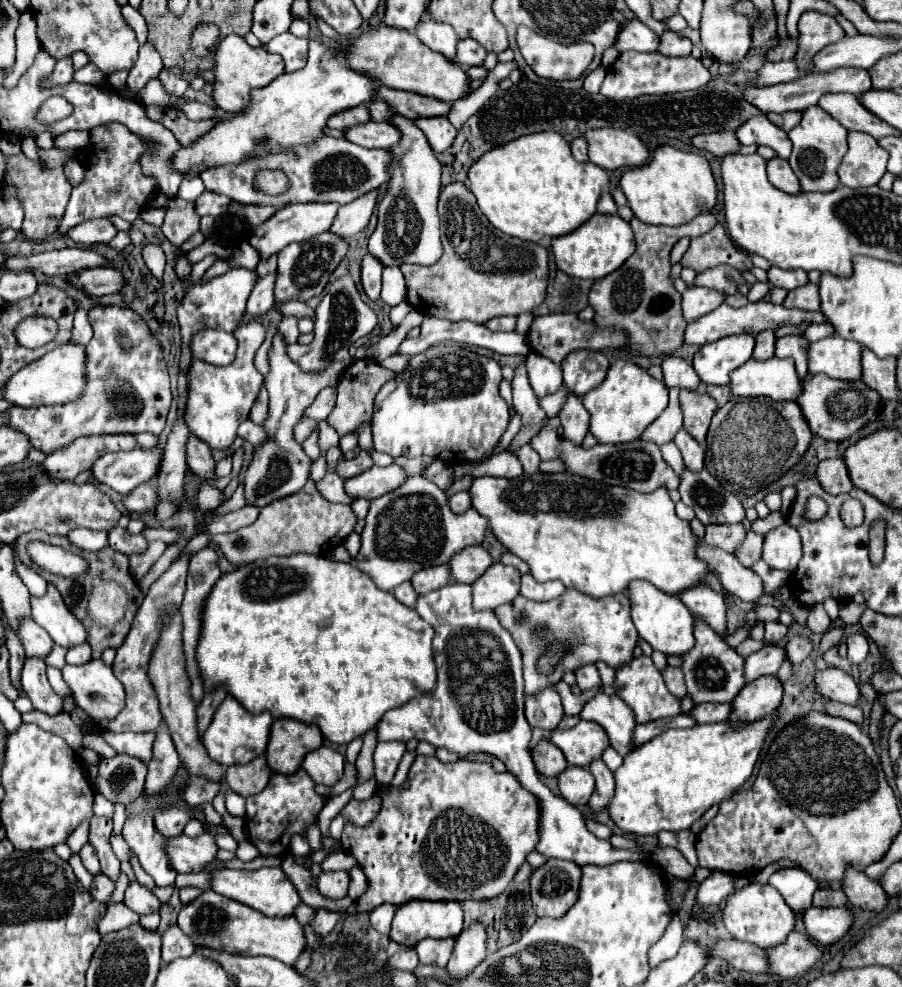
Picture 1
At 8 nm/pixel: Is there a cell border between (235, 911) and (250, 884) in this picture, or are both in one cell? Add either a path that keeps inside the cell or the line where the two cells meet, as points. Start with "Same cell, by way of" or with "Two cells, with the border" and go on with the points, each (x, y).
Two cells, with the border (212, 889), (233, 900), (248, 904), (274, 919), (288, 919), (288, 917), (294, 916)

